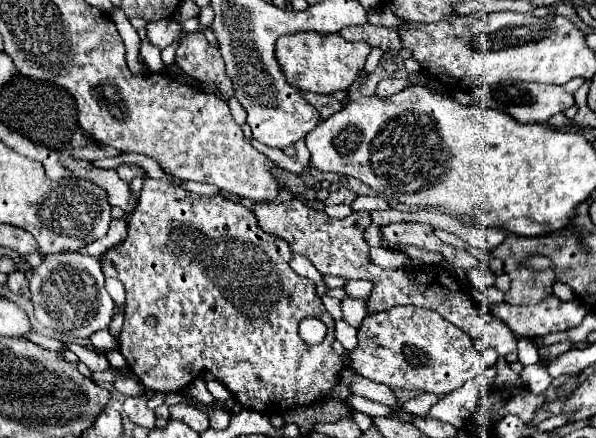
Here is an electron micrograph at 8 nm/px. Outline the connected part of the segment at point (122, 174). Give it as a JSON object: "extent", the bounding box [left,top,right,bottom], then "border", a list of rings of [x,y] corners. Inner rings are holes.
{"extent":[117,166,147,182],"border":[[[119,166],[119,168],[117,168],[117,174],[119,174],[119,178],[123,178],[123,180],[127,180],[127,182],[131,182],[135,176],[147,178],[147,172],[145,172],[141,166]]]}

